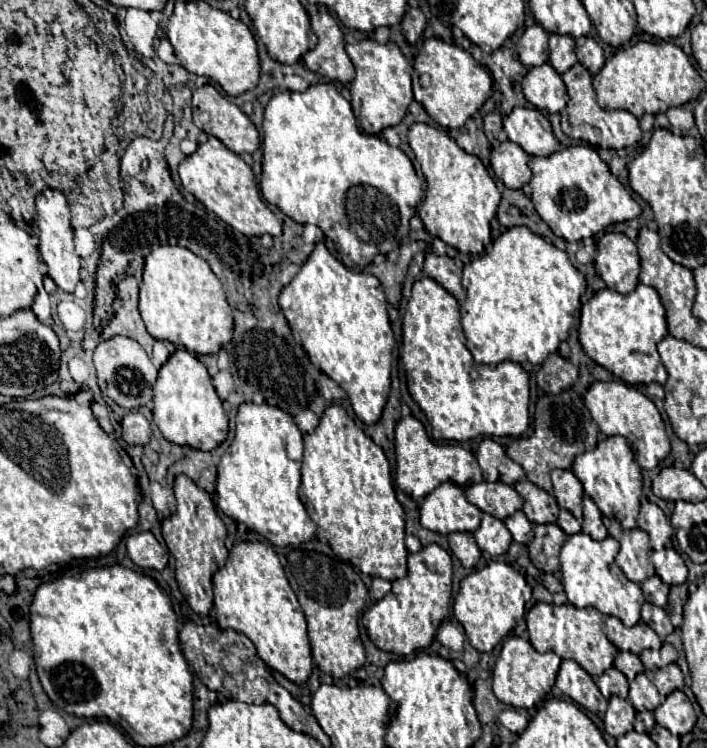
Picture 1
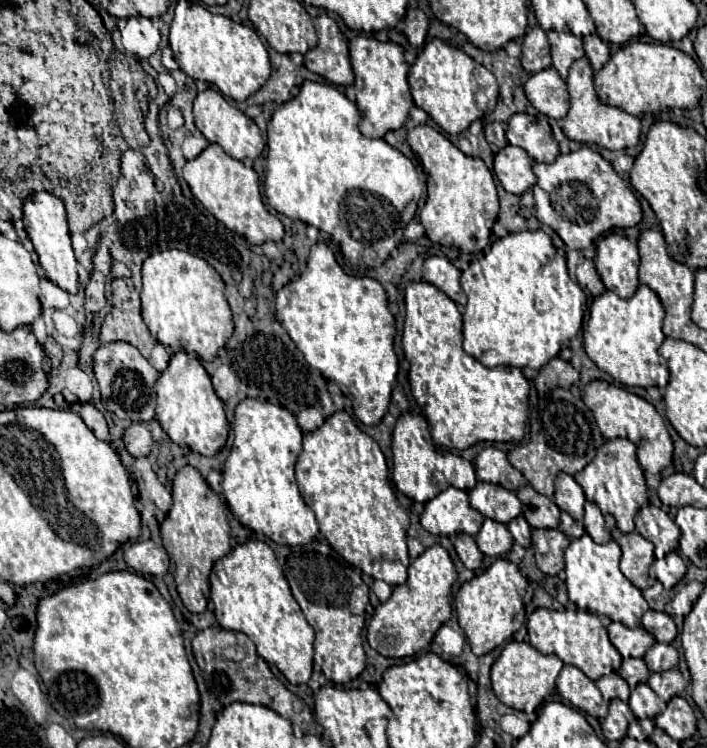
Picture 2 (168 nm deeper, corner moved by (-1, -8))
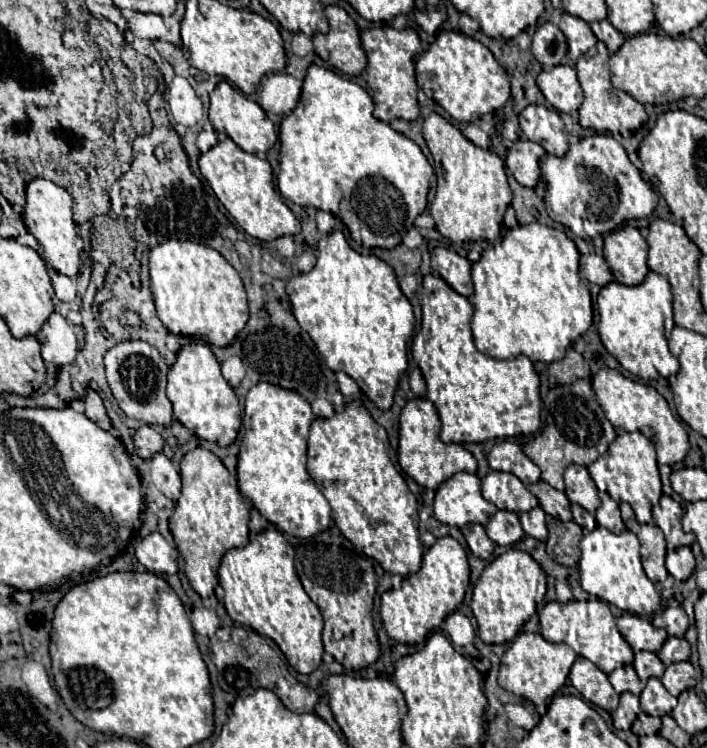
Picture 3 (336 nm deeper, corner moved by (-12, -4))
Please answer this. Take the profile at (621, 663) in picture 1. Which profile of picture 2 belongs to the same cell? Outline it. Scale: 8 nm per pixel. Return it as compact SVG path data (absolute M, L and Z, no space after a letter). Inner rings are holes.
M623 659L619 675L629 683L631 689L635 689L639 683L647 683L649 669L643 659Z

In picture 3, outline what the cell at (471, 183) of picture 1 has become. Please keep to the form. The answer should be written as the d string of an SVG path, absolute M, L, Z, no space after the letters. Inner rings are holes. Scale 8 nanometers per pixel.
M430 113L426 117L424 139L434 158L434 171L438 177L438 191L430 205L436 229L450 241L498 239L504 211L512 201L504 161L496 153L476 147L438 113Z

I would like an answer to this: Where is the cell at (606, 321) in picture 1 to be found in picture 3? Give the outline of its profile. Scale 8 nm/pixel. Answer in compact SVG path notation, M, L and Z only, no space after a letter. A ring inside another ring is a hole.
M650 271L648 277L636 285L626 287L620 283L608 283L602 287L598 295L598 333L612 357L640 379L658 379L658 377L674 377L680 369L676 357L668 349L668 335L674 329L672 321L672 291L670 283Z

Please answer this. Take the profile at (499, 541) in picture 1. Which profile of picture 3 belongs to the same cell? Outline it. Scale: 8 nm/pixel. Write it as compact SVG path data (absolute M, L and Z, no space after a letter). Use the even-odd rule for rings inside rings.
M498 511L488 521L486 533L496 545L502 545L502 547L510 547L510 545L514 545L516 541L520 541L524 537L518 515L510 513L510 511Z

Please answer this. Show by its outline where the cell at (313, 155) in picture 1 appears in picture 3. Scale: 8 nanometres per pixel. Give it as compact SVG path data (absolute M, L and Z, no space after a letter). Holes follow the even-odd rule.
M310 65L306 77L304 77L304 87L302 87L302 95L300 95L300 101L296 105L296 109L284 117L284 121L280 123L280 173L278 173L278 191L284 199L300 205L300 207L314 207L314 209L320 209L320 211L328 211L336 217L340 217L344 221L344 225L350 229L350 235L356 243L360 243L362 247L366 249L374 249L374 247L380 247L380 249L394 249L396 245L400 245L404 233L408 233L412 227L414 227L414 221L416 217L426 209L426 197L428 197L428 187L430 187L430 179L434 177L433 167L428 163L428 159L424 157L424 153L420 151L420 147L404 137L402 133L396 133L388 123L384 121L378 121L374 119L372 115L374 111L374 103L372 103L372 97L356 83L344 79L342 75L334 73L334 71L328 71L324 67L316 67L316 65Z

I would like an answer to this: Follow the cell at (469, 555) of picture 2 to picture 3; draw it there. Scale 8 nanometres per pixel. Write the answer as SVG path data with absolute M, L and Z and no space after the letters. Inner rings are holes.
M464 525L462 535L470 547L470 551L480 557L480 559L490 559L492 551L494 551L494 543L488 539L486 531L482 525Z

